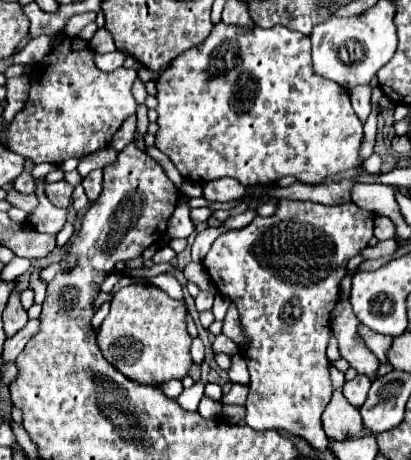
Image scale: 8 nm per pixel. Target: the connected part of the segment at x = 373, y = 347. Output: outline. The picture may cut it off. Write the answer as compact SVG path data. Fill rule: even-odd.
M359 324L359 336L365 340L367 348L379 358L379 364L389 364L389 362L387 362L387 350L391 348L391 342L393 342L391 336L373 332L371 328L367 328L367 326L363 326L363 324Z

